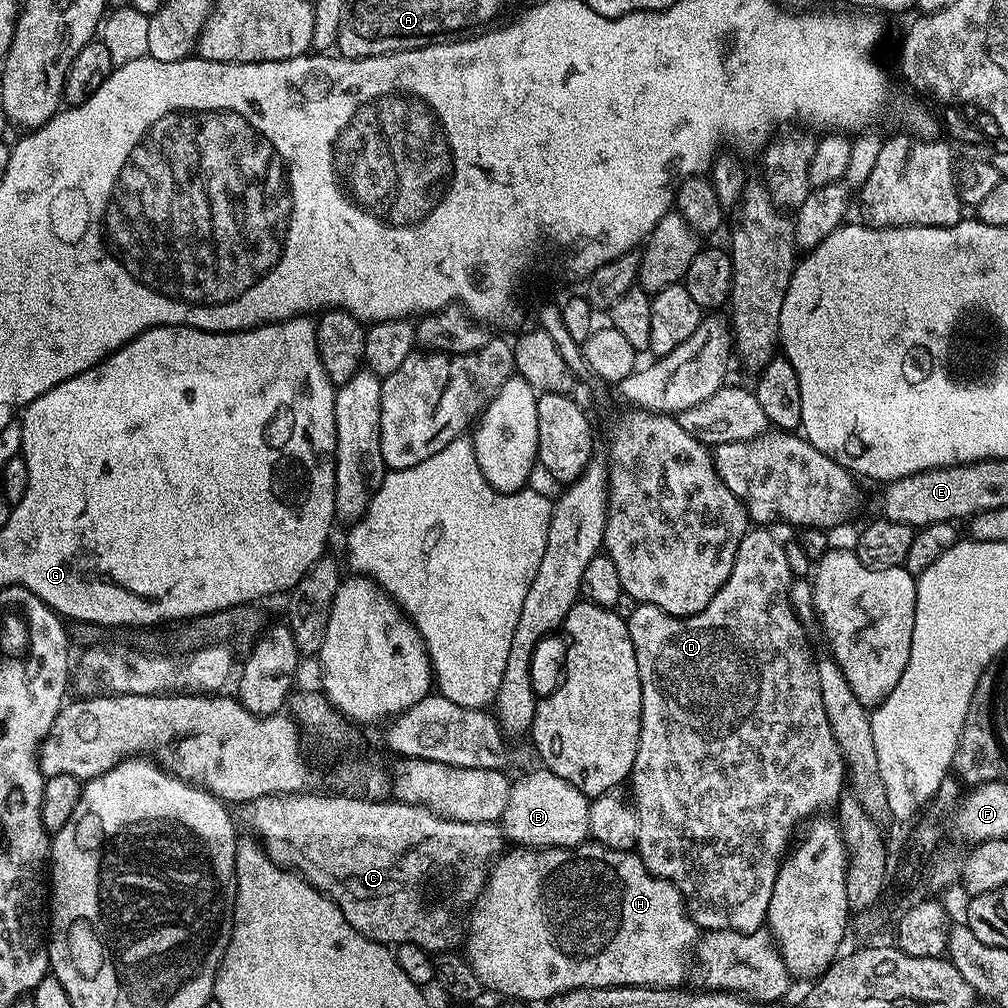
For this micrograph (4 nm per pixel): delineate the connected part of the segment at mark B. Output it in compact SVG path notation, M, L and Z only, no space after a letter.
M537 767L537 772L512 780L510 802L502 817L505 841L526 848L575 848L589 839L589 797L583 796L570 782L558 778L547 768Z

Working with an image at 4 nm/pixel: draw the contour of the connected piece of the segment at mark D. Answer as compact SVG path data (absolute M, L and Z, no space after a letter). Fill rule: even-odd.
M756 526L745 534L738 546L730 578L698 614L671 616L653 604L638 604L635 613L627 620L628 636L632 639L634 654L638 658L638 678L642 682L642 726L638 754L634 758L630 777L630 796L638 814L635 851L653 876L670 881L684 895L684 907L700 930L721 932L730 928L735 932L757 931L765 923L770 894L774 890L774 878L780 869L781 860L789 851L790 841L798 825L827 809L824 807L831 800L832 803L839 801L846 788L844 759L840 757L838 742L830 730L826 706L822 706L816 656L808 645L810 636L791 606L789 592L794 577L786 562L784 544L776 541L768 532L771 531L767 527Z

